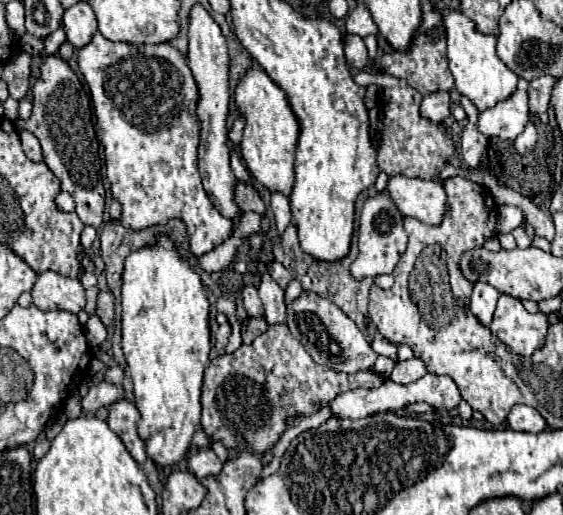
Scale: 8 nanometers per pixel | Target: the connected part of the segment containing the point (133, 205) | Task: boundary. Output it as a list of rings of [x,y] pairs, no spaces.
[[[100,32],[78,50],[78,68],[90,88],[96,110],[96,124],[102,130],[100,142],[106,154],[106,168],[112,196],[122,204],[122,224],[140,230],[152,224],[166,224],[168,218],[182,218],[190,230],[190,252],[202,256],[220,246],[232,234],[232,220],[224,218],[202,188],[196,168],[198,132],[196,118],[198,88],[186,58],[170,44],[124,44],[110,42]]]

